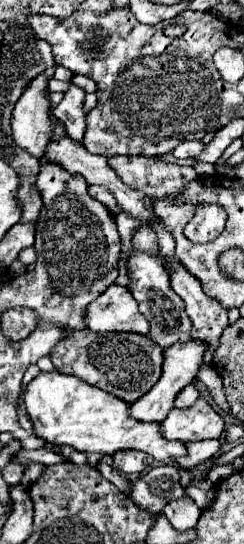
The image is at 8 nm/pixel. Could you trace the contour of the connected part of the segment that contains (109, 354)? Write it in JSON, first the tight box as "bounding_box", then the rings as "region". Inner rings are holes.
{"bounding_box":[50,328,164,404],"region":[[[84,328],[84,330],[66,330],[62,340],[50,352],[50,358],[58,372],[74,374],[84,382],[98,386],[100,390],[132,404],[158,382],[162,374],[164,350],[142,334],[134,332],[96,334]]]}

